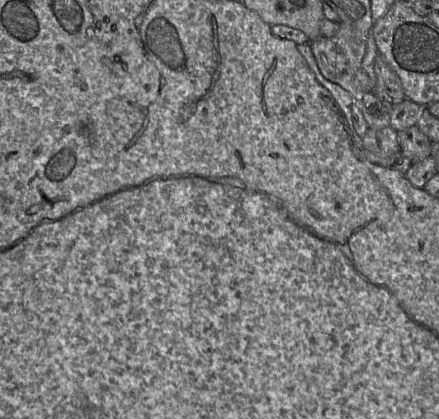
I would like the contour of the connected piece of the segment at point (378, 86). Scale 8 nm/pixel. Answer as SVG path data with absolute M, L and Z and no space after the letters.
M379 52L374 62L374 69L376 72L374 95L382 103L393 106L407 99L399 77Z

